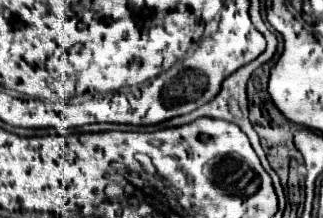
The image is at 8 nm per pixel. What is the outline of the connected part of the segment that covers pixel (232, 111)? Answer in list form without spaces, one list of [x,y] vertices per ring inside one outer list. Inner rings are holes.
[[[258,23],[256,25],[258,27],[258,31],[266,37],[266,41],[268,41],[268,47],[266,47],[266,51],[258,57],[258,59],[254,59],[250,65],[244,65],[244,67],[240,67],[236,73],[232,73],[228,79],[224,79],[224,83],[222,83],[222,89],[220,89],[220,93],[216,95],[216,99],[214,101],[210,101],[210,103],[206,103],[206,105],[202,105],[200,109],[196,109],[194,113],[188,113],[188,115],[184,115],[184,117],[176,117],[176,119],[172,119],[172,121],[168,121],[168,123],[162,123],[160,127],[176,127],[176,125],[186,125],[186,123],[192,123],[192,121],[196,121],[196,119],[200,119],[200,117],[212,117],[212,119],[224,119],[224,121],[230,121],[230,123],[236,123],[240,129],[244,129],[244,131],[252,131],[252,125],[250,125],[250,121],[248,121],[248,99],[246,99],[246,83],[248,83],[248,79],[250,79],[250,75],[260,67],[260,65],[264,65],[266,61],[270,61],[272,57],[274,57],[274,53],[276,53],[276,47],[278,47],[278,39],[276,39],[276,35],[270,31],[270,27],[266,25],[266,23]]]

